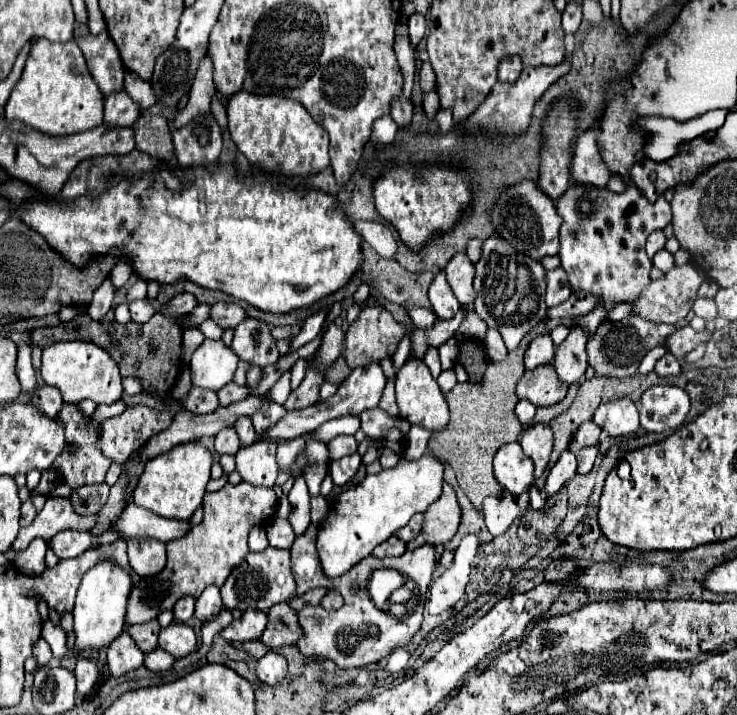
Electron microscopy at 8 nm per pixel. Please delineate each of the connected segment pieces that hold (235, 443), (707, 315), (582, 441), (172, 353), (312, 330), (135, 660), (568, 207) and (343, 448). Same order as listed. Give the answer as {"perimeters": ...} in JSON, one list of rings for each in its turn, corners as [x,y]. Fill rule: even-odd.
{"perimeters":[[[[224,428],[214,436],[214,450],[218,454],[236,454],[240,450],[240,438],[234,428]]],[[[696,298],[692,310],[696,316],[700,316],[704,320],[714,320],[718,316],[718,310],[716,310],[712,298]]],[[[584,422],[580,428],[578,428],[578,432],[576,432],[576,442],[578,442],[578,446],[594,446],[594,444],[598,444],[598,436],[600,436],[600,426],[598,424],[594,424],[594,422]]],[[[154,314],[146,324],[118,324],[118,322],[96,322],[90,316],[78,316],[70,322],[62,322],[54,328],[34,328],[30,330],[34,346],[48,346],[62,340],[88,340],[102,346],[120,366],[122,376],[136,376],[158,392],[166,394],[174,386],[180,372],[180,350],[182,350],[182,328],[176,320],[162,314]]],[[[322,310],[322,312],[314,314],[314,316],[310,316],[310,318],[306,320],[306,324],[304,324],[302,330],[300,330],[300,334],[290,340],[290,352],[302,348],[304,344],[308,344],[310,340],[314,340],[314,338],[318,336],[318,332],[320,332],[320,328],[322,328],[322,324],[324,324],[326,312],[328,312],[328,310]]],[[[122,632],[118,636],[118,640],[114,640],[108,650],[106,650],[106,662],[110,668],[112,676],[122,676],[126,672],[132,672],[136,668],[142,666],[144,662],[144,654],[140,652],[140,648],[136,646],[134,638],[128,632]]],[[[632,182],[620,194],[614,194],[606,188],[570,184],[566,194],[562,194],[562,198],[556,202],[556,210],[562,216],[558,256],[570,278],[572,290],[594,290],[594,294],[606,300],[606,306],[598,306],[598,310],[592,310],[576,322],[576,326],[582,326],[582,330],[590,334],[604,320],[612,306],[630,298],[638,298],[638,290],[650,282],[648,274],[652,260],[646,256],[644,244],[654,230],[670,224],[670,204],[664,196],[654,204],[648,202],[644,194],[638,194],[638,188]]],[[[336,436],[332,438],[328,444],[328,450],[330,450],[330,462],[336,458],[342,458],[342,456],[348,456],[348,454],[354,454],[356,452],[356,440],[354,436]]]]}

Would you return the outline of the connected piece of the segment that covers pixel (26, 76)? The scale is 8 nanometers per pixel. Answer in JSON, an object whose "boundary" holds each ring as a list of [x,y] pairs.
{"boundary":[[[40,38],[32,46],[22,78],[10,92],[4,110],[6,118],[18,118],[20,122],[26,122],[26,126],[46,130],[48,134],[76,134],[102,124],[104,94],[94,82],[78,44],[50,42],[46,38]]]}

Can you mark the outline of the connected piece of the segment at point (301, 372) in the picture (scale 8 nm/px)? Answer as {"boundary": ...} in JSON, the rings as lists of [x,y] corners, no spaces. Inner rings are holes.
{"boundary":[[[300,358],[294,366],[292,366],[292,370],[290,370],[290,374],[292,374],[292,390],[296,390],[298,386],[300,386],[300,382],[304,380],[304,376],[306,376],[306,366],[308,362],[304,360],[304,358]]]}

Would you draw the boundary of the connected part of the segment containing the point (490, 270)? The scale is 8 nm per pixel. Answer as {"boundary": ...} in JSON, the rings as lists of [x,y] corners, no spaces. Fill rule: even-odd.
{"boundary":[[[498,234],[484,240],[482,258],[476,264],[474,288],[478,292],[474,300],[476,314],[490,328],[496,328],[502,334],[508,350],[514,350],[514,346],[520,344],[522,336],[530,332],[546,316],[546,302],[544,302],[546,270],[544,266],[532,260],[528,254],[514,250],[514,246],[508,244]]]}

